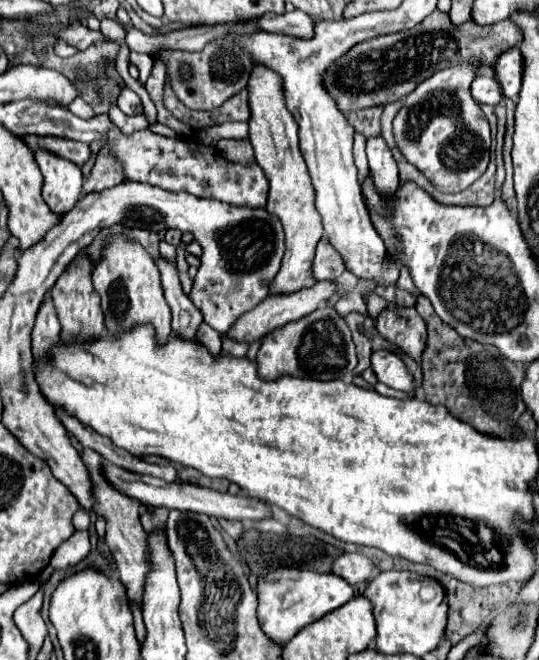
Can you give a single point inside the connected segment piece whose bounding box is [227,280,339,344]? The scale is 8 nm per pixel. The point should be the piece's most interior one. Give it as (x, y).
(278, 309)

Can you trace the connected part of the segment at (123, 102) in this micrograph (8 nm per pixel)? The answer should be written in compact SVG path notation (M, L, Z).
M127 87L121 91L117 99L117 104L120 110L128 116L143 113L143 107L139 96Z

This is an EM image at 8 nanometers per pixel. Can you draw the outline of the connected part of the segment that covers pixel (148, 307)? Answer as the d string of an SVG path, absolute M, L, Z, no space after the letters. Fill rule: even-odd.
M123 234L109 236L109 242L101 250L101 260L97 262L93 270L93 286L101 296L101 306L105 314L105 326L119 334L125 328L131 328L133 324L155 324L157 338L163 342L171 334L171 310L167 308L159 268L149 256L149 252L135 240L129 240Z

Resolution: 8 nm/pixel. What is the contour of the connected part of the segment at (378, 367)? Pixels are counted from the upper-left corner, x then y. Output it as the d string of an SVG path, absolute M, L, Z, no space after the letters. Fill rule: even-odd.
M377 350L371 356L371 368L377 376L379 382L395 388L395 390L403 390L407 394L415 394L415 382L411 372L407 370L407 366L403 364L403 360L387 350Z

